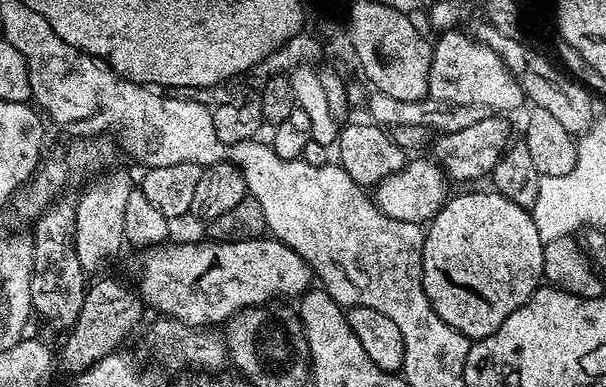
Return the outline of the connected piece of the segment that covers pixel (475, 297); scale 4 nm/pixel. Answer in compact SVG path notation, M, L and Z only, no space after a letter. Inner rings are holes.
M487 190L487 192L466 192L463 196L451 195L447 199L445 206L435 214L433 220L429 221L428 227L424 232L422 242L422 285L426 291L428 302L432 306L432 310L436 310L436 314L441 320L448 322L448 326L452 326L460 334L469 336L471 341L482 340L486 336L491 336L505 322L508 314L512 314L530 300L531 294L543 283L543 266L544 245L540 238L540 230L536 230L536 222L533 215L527 209L516 206L516 202L504 198L499 192L493 190Z

